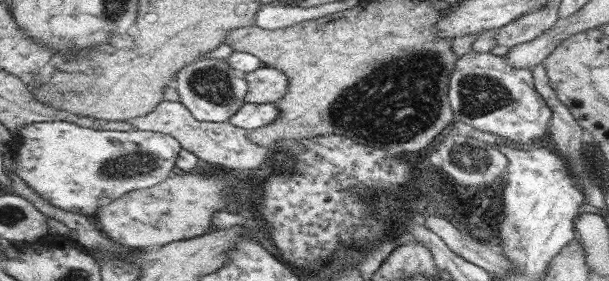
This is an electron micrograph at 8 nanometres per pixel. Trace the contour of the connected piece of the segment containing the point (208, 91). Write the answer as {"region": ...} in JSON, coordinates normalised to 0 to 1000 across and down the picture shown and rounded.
{"region":[[[328,206],[325,217],[305,228],[296,242],[284,288],[294,352],[292,359],[315,399],[315,416],[325,431],[369,434],[384,409],[402,363],[406,299],[399,285],[399,253],[386,249],[366,214]]]}

